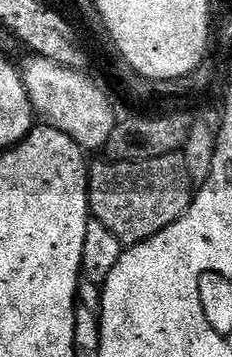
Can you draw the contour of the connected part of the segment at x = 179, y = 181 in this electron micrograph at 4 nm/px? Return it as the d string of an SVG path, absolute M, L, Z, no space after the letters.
M181 155L161 156L151 160L120 160L103 159L103 164L89 165L90 174L90 211L93 219L100 221L124 246L139 244L172 226L190 208L190 201L196 195L195 185L186 169L186 161Z

